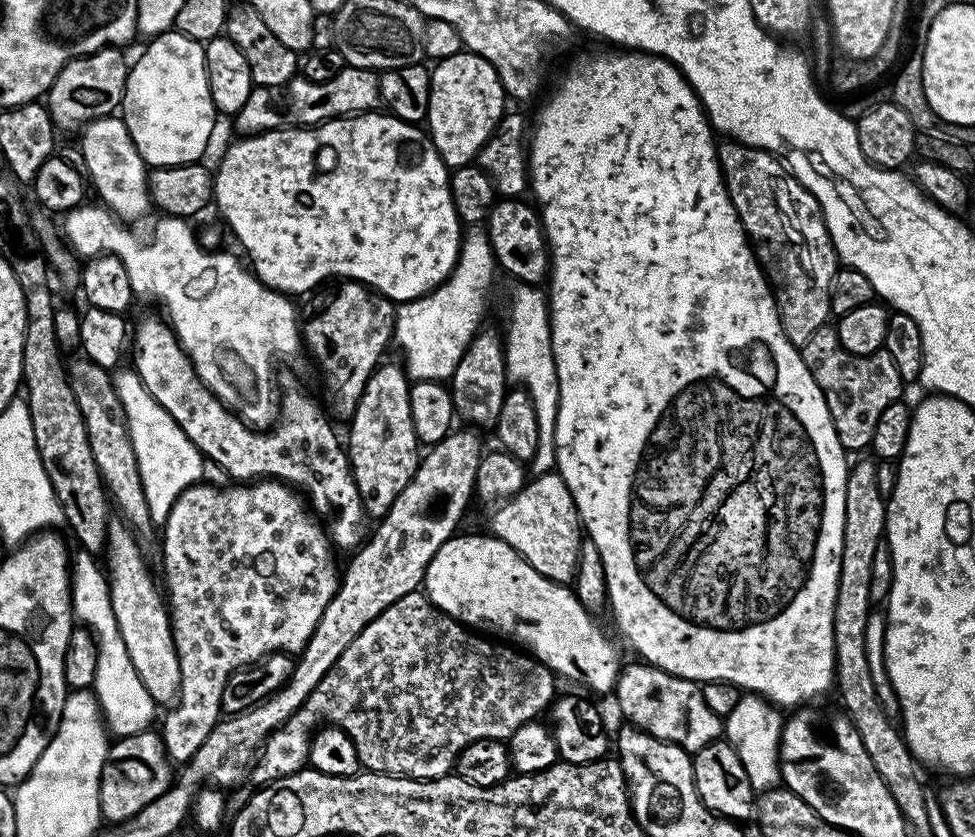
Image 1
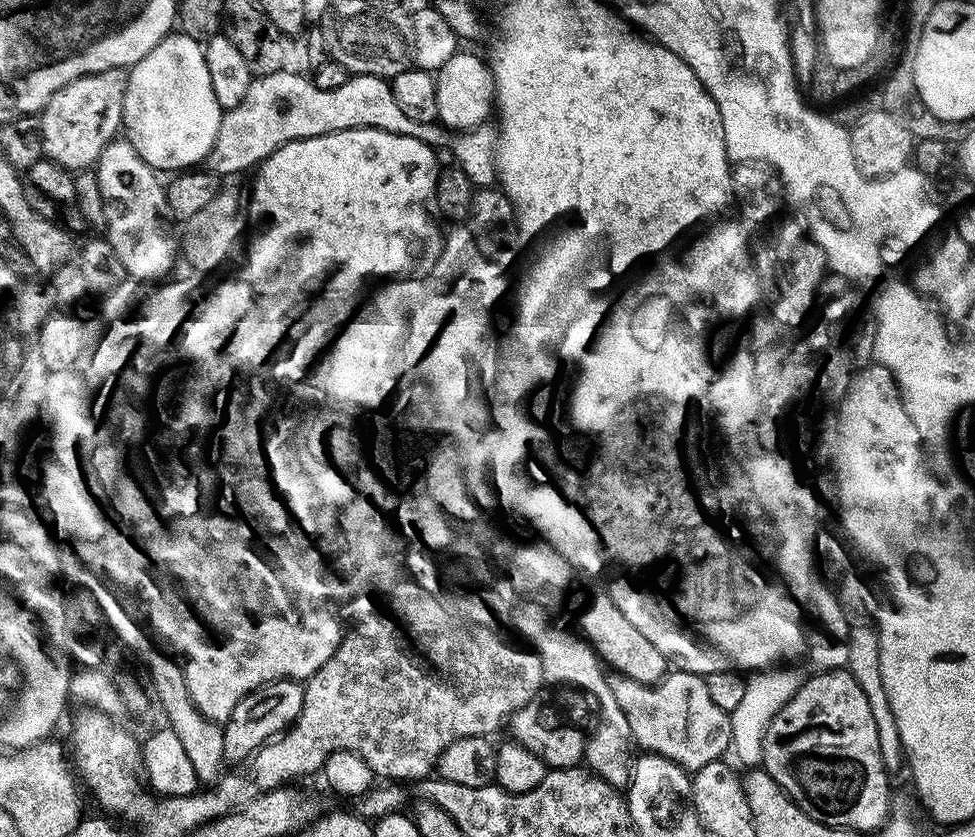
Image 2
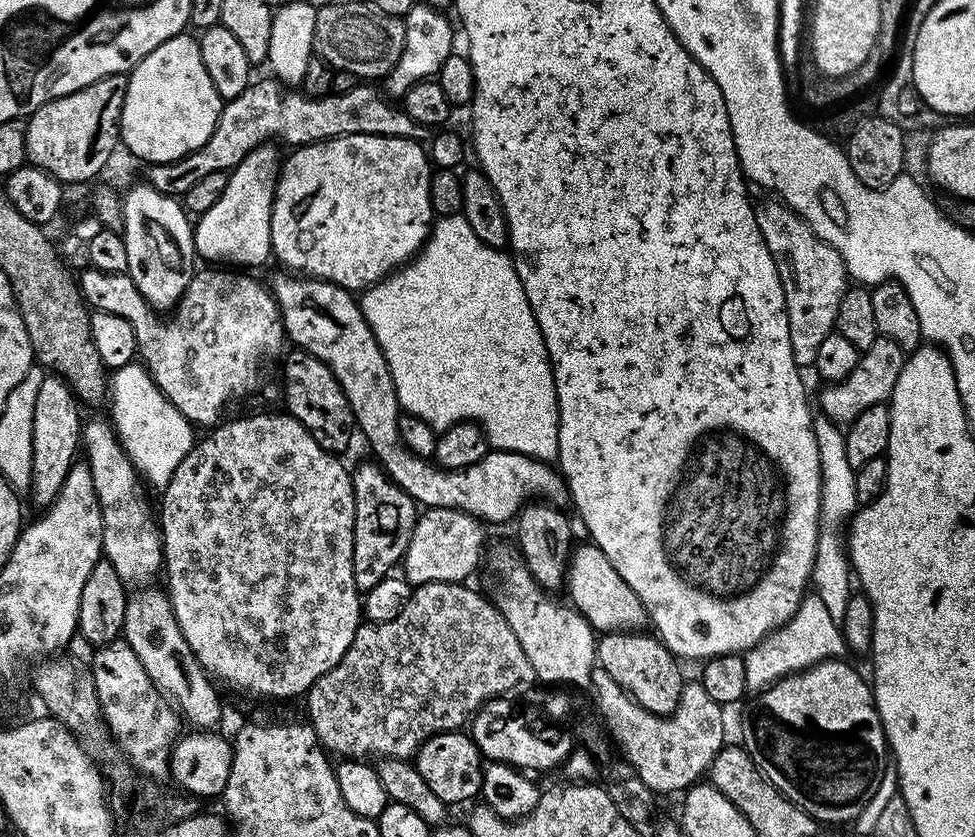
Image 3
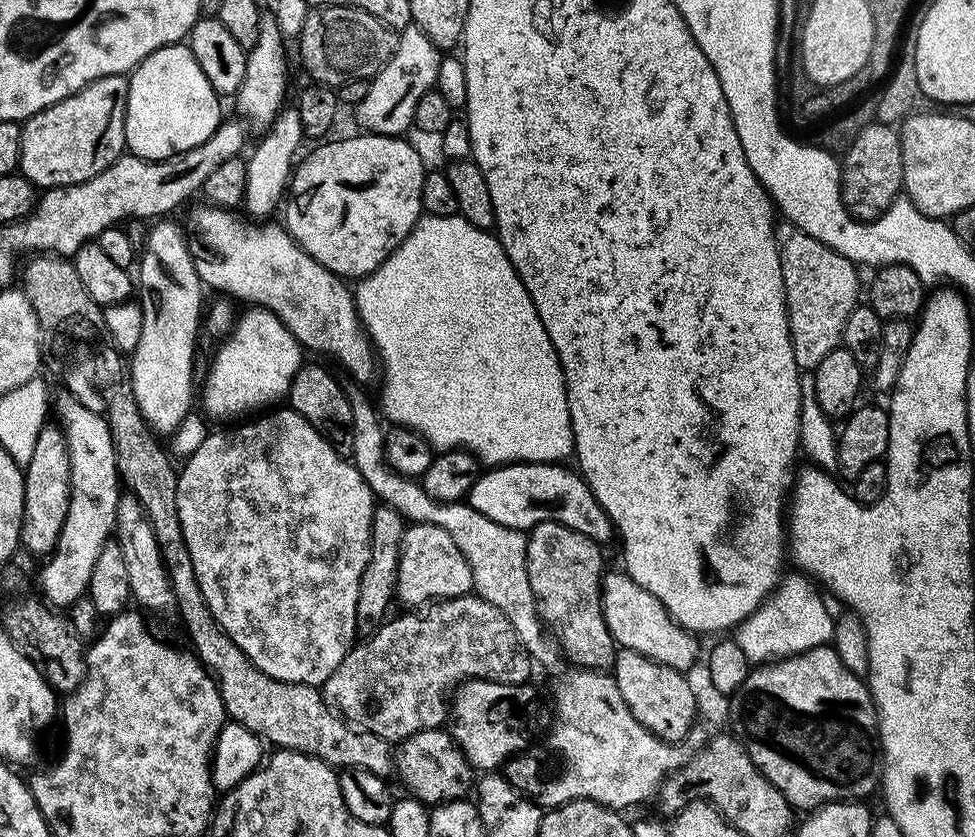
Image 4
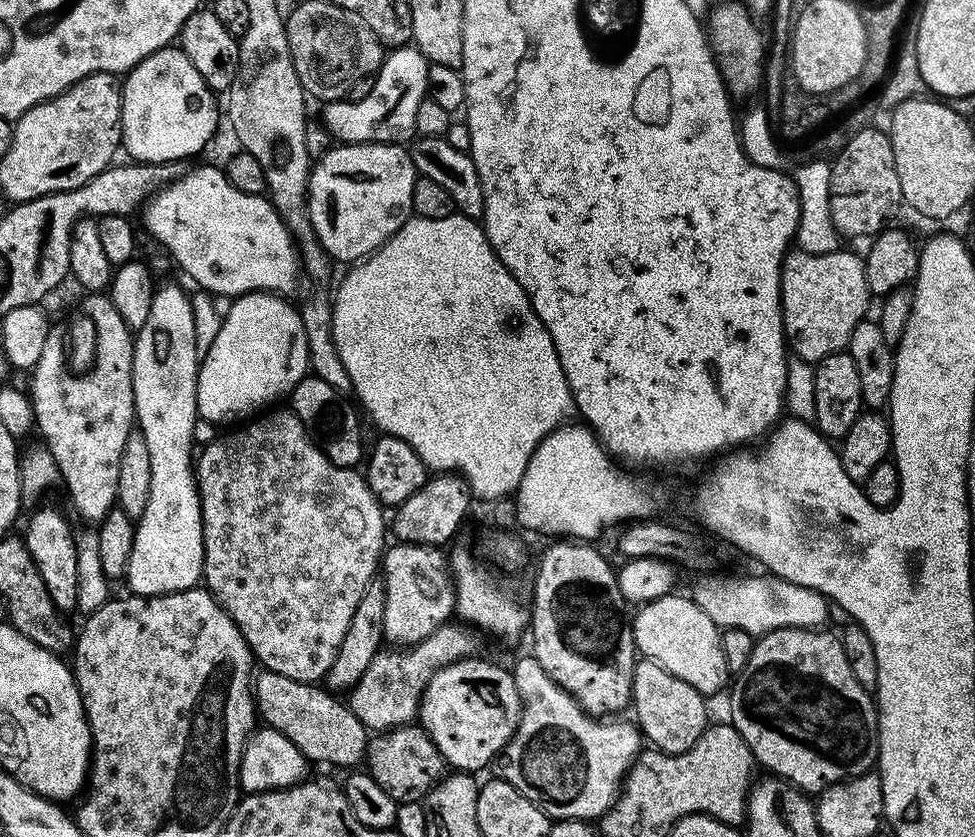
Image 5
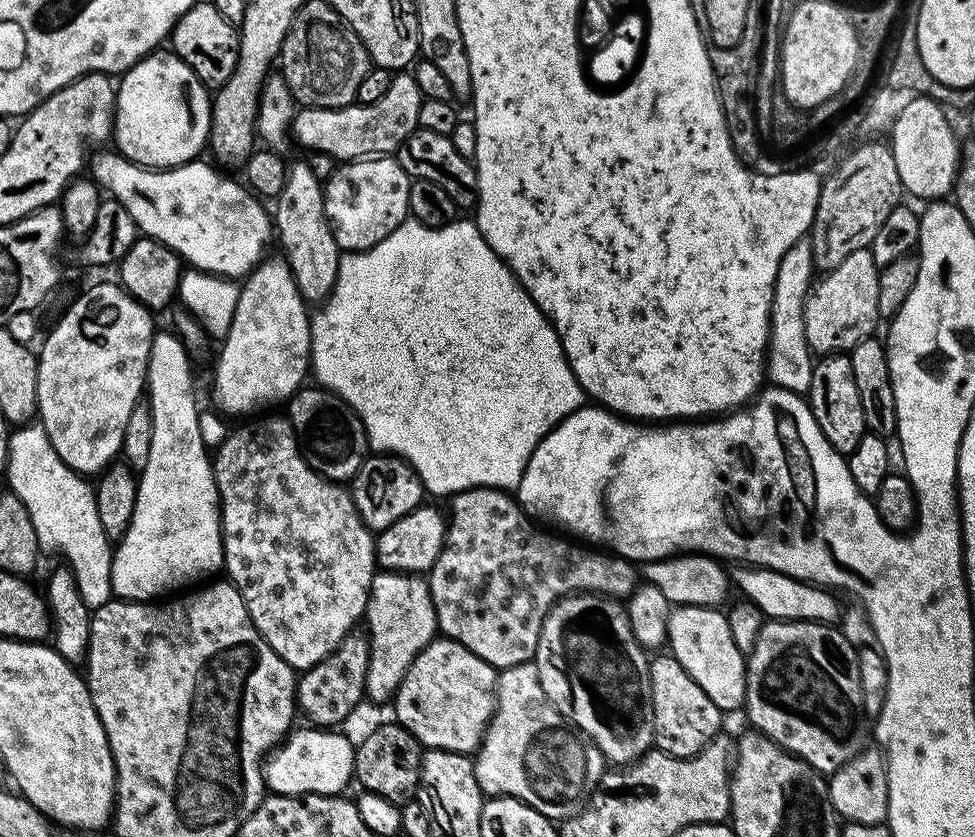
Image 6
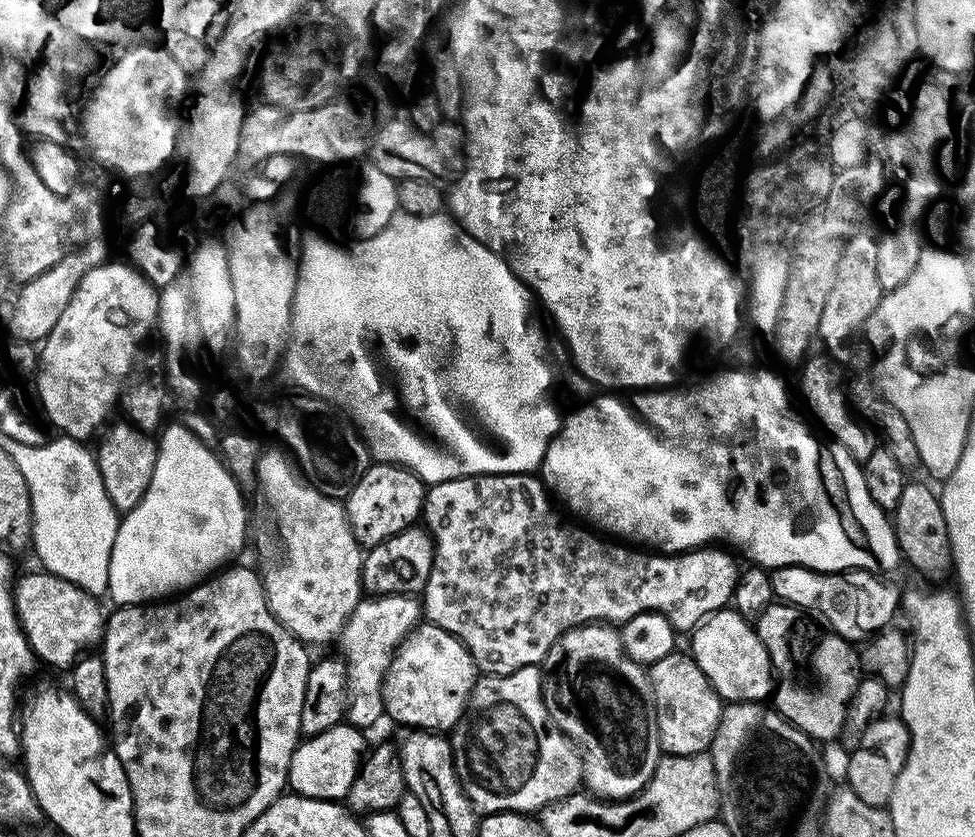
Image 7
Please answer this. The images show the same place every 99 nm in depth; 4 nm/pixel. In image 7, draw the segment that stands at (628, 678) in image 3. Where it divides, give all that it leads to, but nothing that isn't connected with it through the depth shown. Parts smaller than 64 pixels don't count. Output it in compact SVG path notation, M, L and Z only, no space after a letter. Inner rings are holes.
M673 650L654 662L647 674L652 686L652 711L656 713L660 748L669 756L708 752L718 730L722 701L696 659L687 651Z

